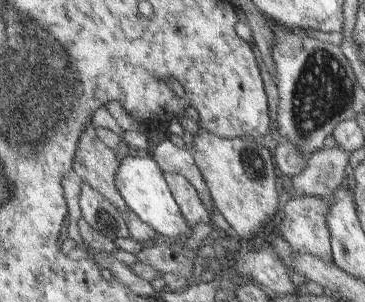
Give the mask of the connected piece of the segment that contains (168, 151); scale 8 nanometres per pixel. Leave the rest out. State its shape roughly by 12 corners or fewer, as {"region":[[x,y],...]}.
{"region":[[168,138],[152,154],[159,168],[187,177],[210,215],[215,206],[190,152]]}

